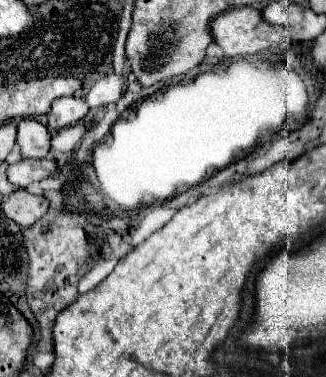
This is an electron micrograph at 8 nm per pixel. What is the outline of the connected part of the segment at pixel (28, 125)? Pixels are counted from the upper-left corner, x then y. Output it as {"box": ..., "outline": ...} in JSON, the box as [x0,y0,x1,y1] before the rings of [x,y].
{"box":[17,120,51,158],"outline":[[[21,120],[17,124],[17,144],[21,146],[21,152],[23,152],[23,158],[47,158],[49,156],[49,150],[51,150],[51,134],[49,130],[37,122],[37,120]]]}

